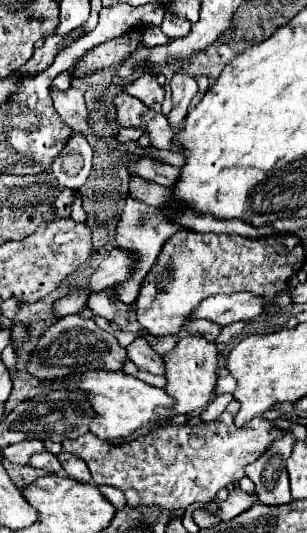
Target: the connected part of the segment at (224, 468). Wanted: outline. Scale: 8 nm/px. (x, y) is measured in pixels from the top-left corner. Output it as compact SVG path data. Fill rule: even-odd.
M231 401L227 405L227 409L221 413L219 419L211 421L211 423L203 423L203 437L201 431L189 425L181 425L181 427L160 427L159 429L149 433L145 437L136 439L121 445L121 447L113 447L101 439L95 439L93 433L85 433L77 439L67 439L63 441L63 449L81 457L91 475L93 481L97 485L111 485L117 487L125 493L127 505L129 507L139 507L139 505L157 505L163 509L171 509L171 511L181 511L193 503L209 503L213 501L213 497L217 495L219 489L229 487L233 483L237 483L239 479L245 477L245 467L253 461L257 461L267 447L273 443L275 437L279 437L283 431L273 423L267 421L263 417L255 417L249 423L245 423L245 427L237 429L233 425L233 417L239 411L239 403Z

